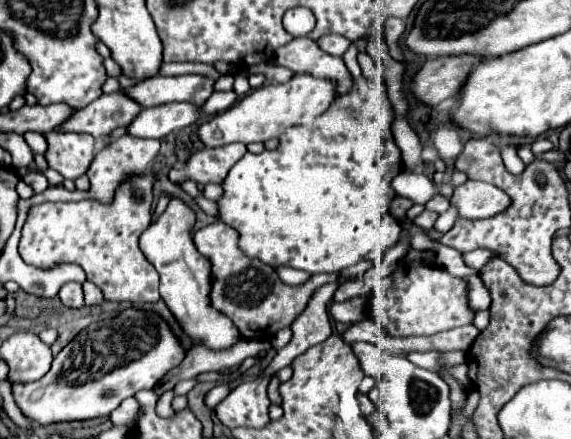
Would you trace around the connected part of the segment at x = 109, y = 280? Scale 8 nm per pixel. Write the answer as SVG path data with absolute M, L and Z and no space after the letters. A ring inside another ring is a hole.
M156 172L126 178L116 188L110 204L98 200L80 200L74 204L40 204L28 210L18 244L24 262L48 268L58 262L76 262L84 268L90 282L94 282L106 300L120 302L156 302L158 272L146 260L138 246L140 234L150 226L154 200Z

